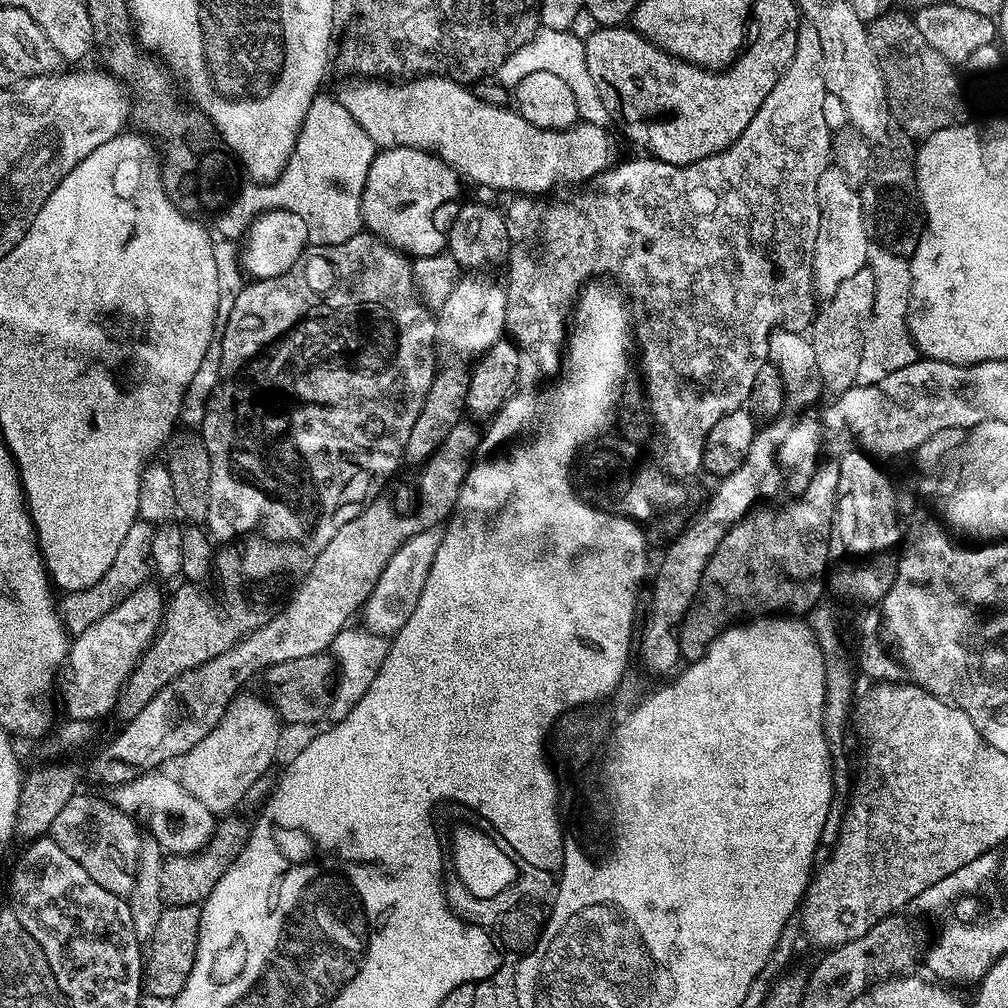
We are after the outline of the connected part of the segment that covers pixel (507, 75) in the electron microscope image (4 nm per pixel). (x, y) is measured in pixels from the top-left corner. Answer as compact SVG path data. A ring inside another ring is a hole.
M539 31L535 39L516 50L514 54L502 64L498 80L509 90L515 89L516 85L526 78L526 74L534 74L537 70L547 70L549 74L558 74L570 90L574 90L576 105L580 110L579 119L590 124L607 125L610 117L606 106L602 106L602 98L598 98L598 86L594 86L594 78L590 78L590 70L586 64L584 53L584 40L575 36L575 31L549 32Z

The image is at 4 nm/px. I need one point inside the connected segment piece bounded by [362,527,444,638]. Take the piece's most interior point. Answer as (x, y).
(390, 604)

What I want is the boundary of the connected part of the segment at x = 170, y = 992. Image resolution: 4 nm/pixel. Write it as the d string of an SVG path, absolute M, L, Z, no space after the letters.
M201 905L168 906L163 909L153 938L146 944L143 957L143 991L160 1000L171 1002L186 986L194 958L198 954L198 930L200 929Z

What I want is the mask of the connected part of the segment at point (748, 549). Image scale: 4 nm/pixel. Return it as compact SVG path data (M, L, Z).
M832 459L817 463L803 494L781 503L781 508L753 507L718 542L718 550L706 562L702 582L680 624L680 650L685 657L699 656L714 637L749 614L761 610L808 614L825 599L828 543L836 513L840 465L839 459Z

